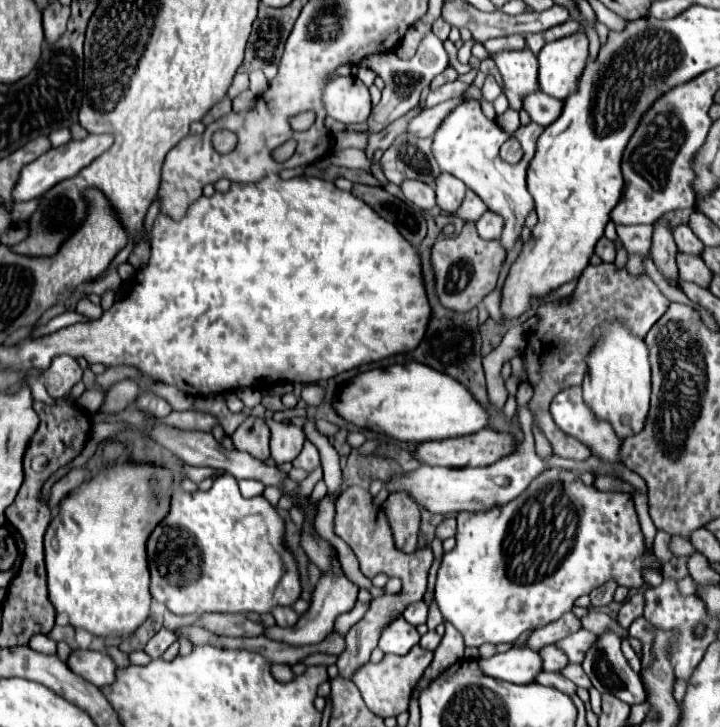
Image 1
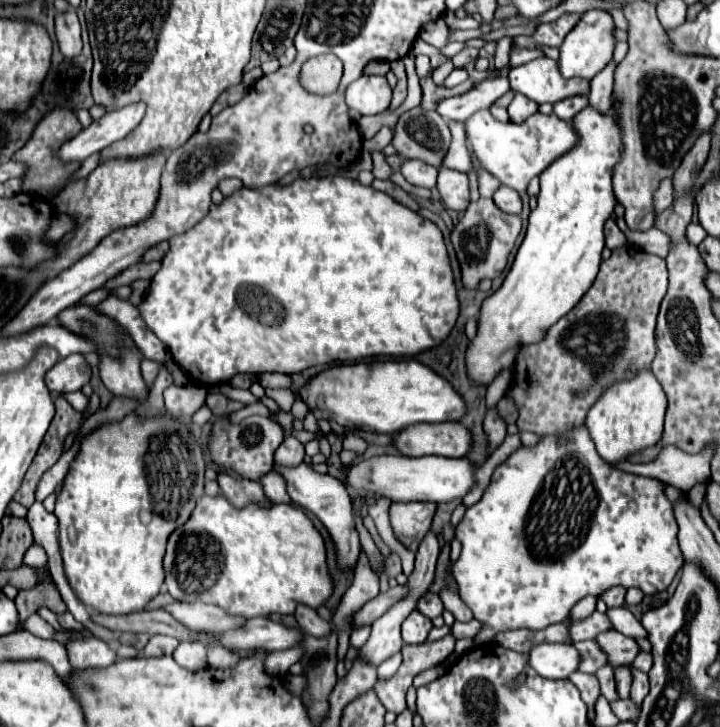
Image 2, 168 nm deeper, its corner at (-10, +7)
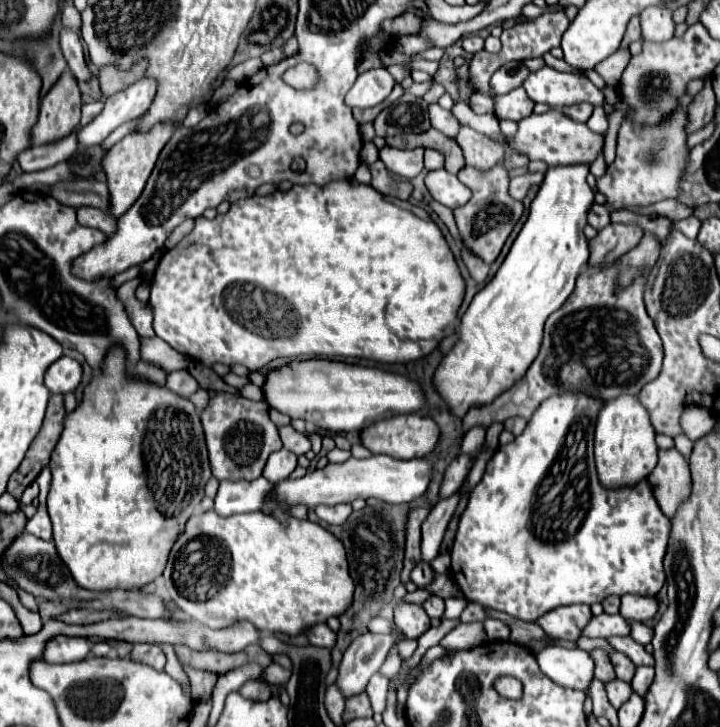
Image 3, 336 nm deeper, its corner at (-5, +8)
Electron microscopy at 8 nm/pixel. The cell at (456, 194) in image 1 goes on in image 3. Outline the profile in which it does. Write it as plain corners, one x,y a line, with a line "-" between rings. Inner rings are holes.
446,170
428,172
424,182
426,182
426,188
432,194
432,198
452,210
466,204
472,196
470,188
464,186
454,174
450,174

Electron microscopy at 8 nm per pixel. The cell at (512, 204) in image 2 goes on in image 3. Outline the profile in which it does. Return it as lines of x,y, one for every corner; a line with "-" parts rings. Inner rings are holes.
526,172
526,174
522,174
522,176
516,176
516,178
510,180
510,194
512,194
514,198
522,200
522,198
526,196
528,188
534,186
534,184
540,186
542,180
544,180
544,172

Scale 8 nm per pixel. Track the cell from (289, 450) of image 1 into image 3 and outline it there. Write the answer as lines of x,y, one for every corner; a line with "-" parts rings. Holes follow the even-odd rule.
282,448
274,454
270,454
268,462
266,462
266,468
264,468
264,478
272,484
278,484
282,480
286,480
296,468
296,454
292,454
290,450

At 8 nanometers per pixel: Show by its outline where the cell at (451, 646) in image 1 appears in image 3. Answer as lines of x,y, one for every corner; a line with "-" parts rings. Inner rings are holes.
468,604
468,606
466,606
466,610
464,610
464,612
462,612
462,616
460,616
460,620
462,620
462,622
472,622
472,620
484,622
486,618
488,618
486,608
484,608
484,606
480,606
480,604

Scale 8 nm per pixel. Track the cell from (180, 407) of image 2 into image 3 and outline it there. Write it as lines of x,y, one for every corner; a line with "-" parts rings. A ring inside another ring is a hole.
188,370
170,372
166,386
168,386
172,392
178,392
180,396
186,396
186,398
192,396
192,394
198,390
198,382
194,380
194,376
192,376

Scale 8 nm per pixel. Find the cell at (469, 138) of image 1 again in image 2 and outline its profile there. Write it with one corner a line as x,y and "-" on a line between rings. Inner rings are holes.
479,109
465,121
465,137
469,151
479,161
479,165
495,179
499,179
501,185
515,189
519,195
525,195
529,181
537,177
555,157
571,149
571,145
575,143
575,133
571,125
561,121
553,113
535,113
525,123
517,125
511,121
497,121
489,113
489,109

